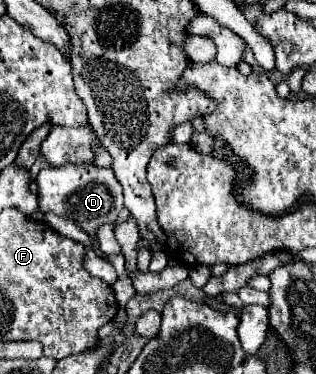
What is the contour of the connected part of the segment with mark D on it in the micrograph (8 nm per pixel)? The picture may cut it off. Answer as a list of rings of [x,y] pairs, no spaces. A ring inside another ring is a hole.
[[[62,165],[62,167],[46,167],[36,177],[38,185],[38,209],[40,213],[54,213],[58,217],[72,219],[82,231],[86,231],[98,249],[96,229],[112,223],[122,203],[122,187],[114,177],[112,169],[102,167],[86,167],[86,165]]]

